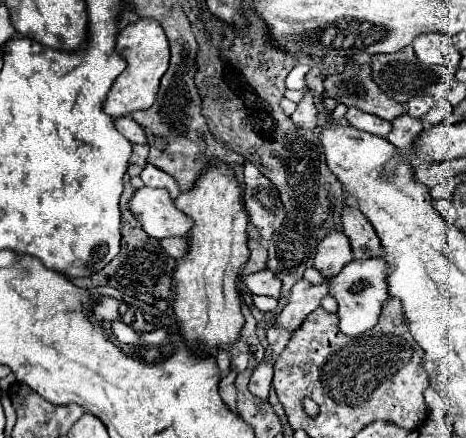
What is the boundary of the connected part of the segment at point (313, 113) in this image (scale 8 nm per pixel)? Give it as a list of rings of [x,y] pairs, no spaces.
[[[306,90],[306,94],[302,96],[302,100],[298,102],[298,108],[296,112],[290,116],[298,126],[304,126],[304,128],[316,128],[318,126],[318,108],[314,104],[314,92],[312,90]]]

